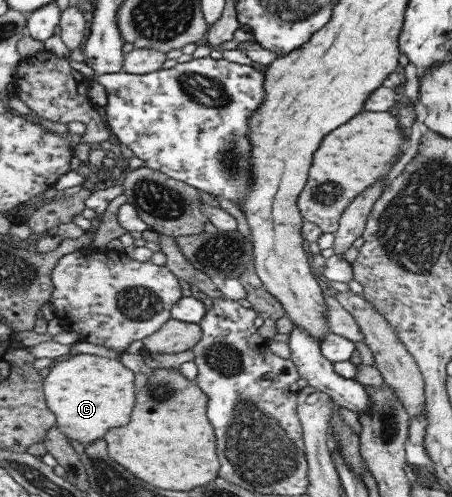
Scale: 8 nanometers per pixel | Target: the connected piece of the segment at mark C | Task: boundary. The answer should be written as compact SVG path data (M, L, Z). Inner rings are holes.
M81 353L54 360L42 381L42 394L55 416L55 426L82 445L101 438L111 428L124 426L135 403L133 374L118 360L107 357Z

